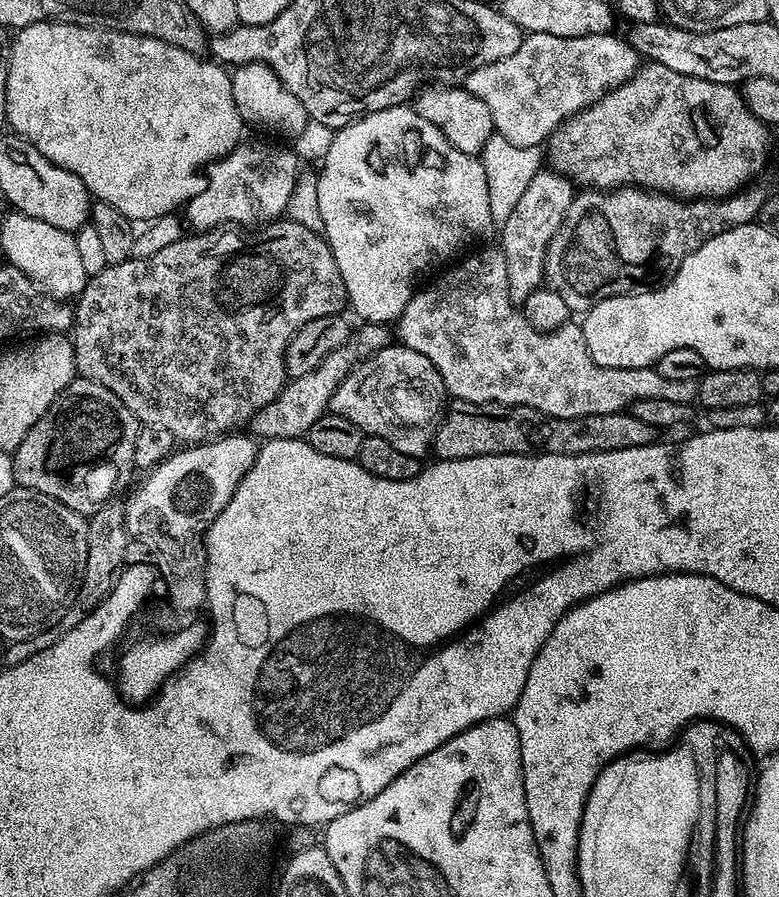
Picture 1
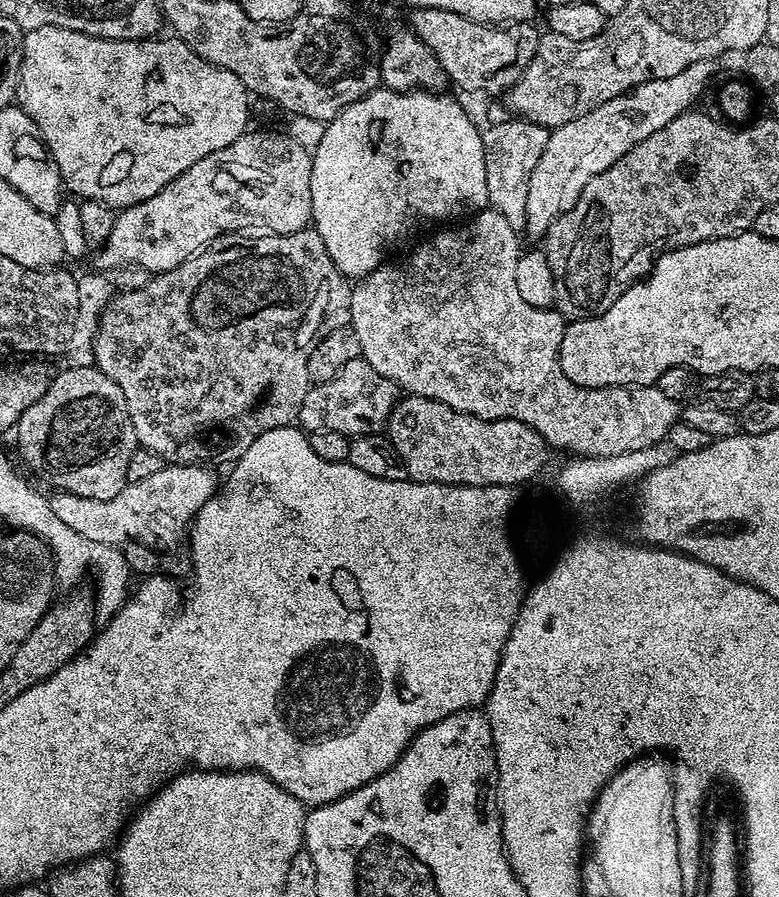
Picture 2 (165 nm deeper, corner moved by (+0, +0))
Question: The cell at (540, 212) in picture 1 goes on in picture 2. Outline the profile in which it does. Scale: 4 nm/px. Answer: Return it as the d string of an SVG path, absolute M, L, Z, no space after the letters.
M702 59L698 62L690 62L690 66L686 66L686 70L678 70L678 74L670 74L670 78L644 80L639 86L631 88L629 92L623 92L618 98L610 98L610 102L602 102L602 106L594 106L594 110L582 114L582 118L574 118L574 122L566 122L562 126L551 129L546 148L528 178L523 231L537 236L537 238L547 236L552 223L559 216L570 211L574 202L578 202L578 198L582 194L582 190L586 190L586 182L590 182L590 178L602 174L602 170L610 170L610 166L614 166L614 162L618 162L618 158L626 155L631 148L638 146L638 142L650 138L650 134L662 130L662 126L666 126L666 122L674 122L674 118L678 118L695 105L692 103L699 96L703 97L707 93L717 75L717 73L715 74L716 64L715 59Z

